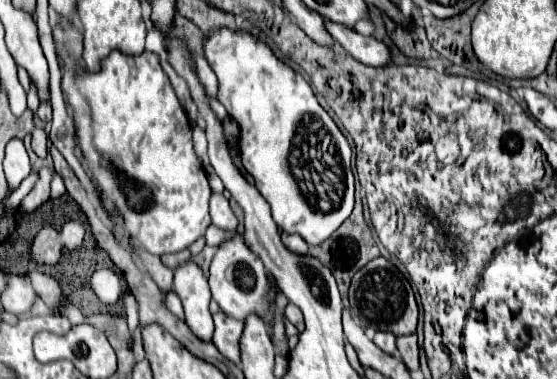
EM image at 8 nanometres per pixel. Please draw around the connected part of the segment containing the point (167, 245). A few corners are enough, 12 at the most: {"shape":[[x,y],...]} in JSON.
{"shape":[[52,36],[88,174],[156,256],[210,226],[158,54],[82,64]]}

